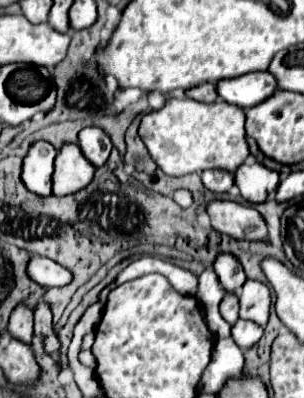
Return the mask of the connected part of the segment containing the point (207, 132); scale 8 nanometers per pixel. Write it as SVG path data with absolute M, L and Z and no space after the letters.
M174 98L164 108L148 112L140 124L140 138L146 144L152 160L168 176L186 176L190 172L218 168L234 174L238 166L250 160L248 136L244 130L244 110L222 100L212 104L190 98Z

